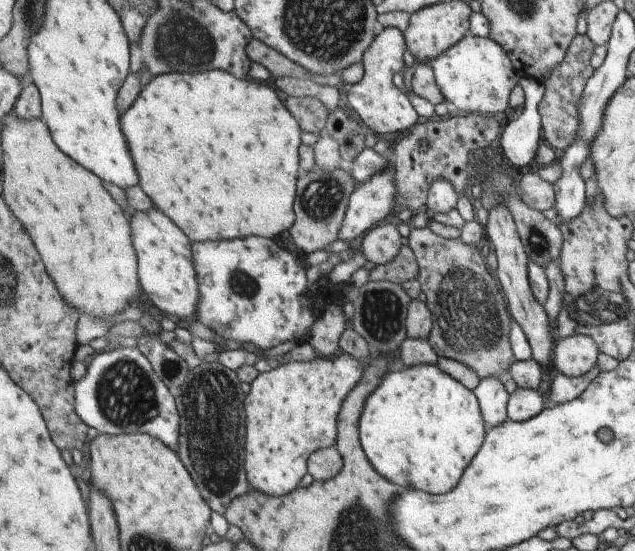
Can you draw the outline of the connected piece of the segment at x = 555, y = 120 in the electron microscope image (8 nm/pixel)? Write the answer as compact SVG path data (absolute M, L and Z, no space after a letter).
M576 35L570 43L566 58L558 66L550 77L542 82L544 92L539 101L540 127L543 129L543 137L553 150L565 151L571 143L575 143L582 121L580 120L580 102L586 83L594 74L594 67L590 59L594 55L595 45L586 35Z

